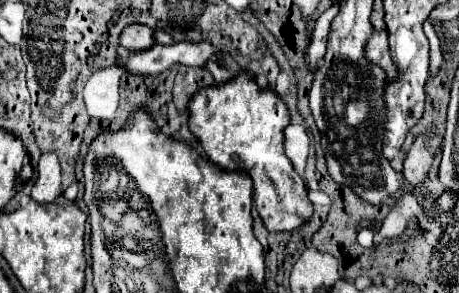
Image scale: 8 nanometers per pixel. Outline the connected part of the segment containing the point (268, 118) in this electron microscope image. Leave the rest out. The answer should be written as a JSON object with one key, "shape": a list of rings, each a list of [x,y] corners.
{"shape":[[[239,73],[227,83],[213,83],[191,97],[187,125],[215,165],[229,171],[241,167],[249,173],[259,217],[269,231],[293,231],[313,215],[313,203],[307,197],[305,181],[295,173],[289,157],[283,151],[283,129],[289,125],[289,111],[271,89],[259,89],[253,77],[247,73]]]}

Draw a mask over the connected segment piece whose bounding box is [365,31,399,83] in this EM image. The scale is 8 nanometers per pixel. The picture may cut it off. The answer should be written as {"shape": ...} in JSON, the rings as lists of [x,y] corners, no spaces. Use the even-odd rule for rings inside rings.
{"shape":[[[373,31],[367,45],[365,45],[367,61],[373,61],[375,65],[383,67],[387,73],[387,83],[395,81],[399,77],[399,69],[395,67],[391,55],[389,55],[389,41],[387,41],[387,31]]]}

